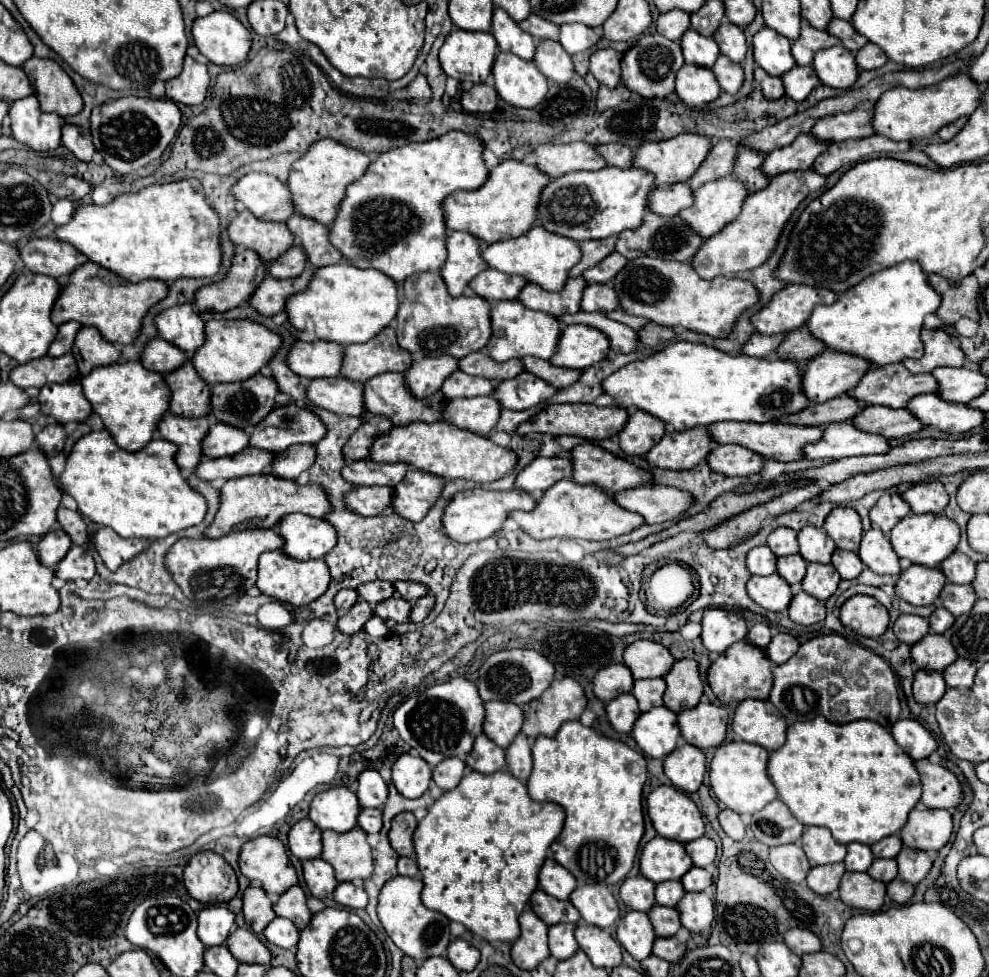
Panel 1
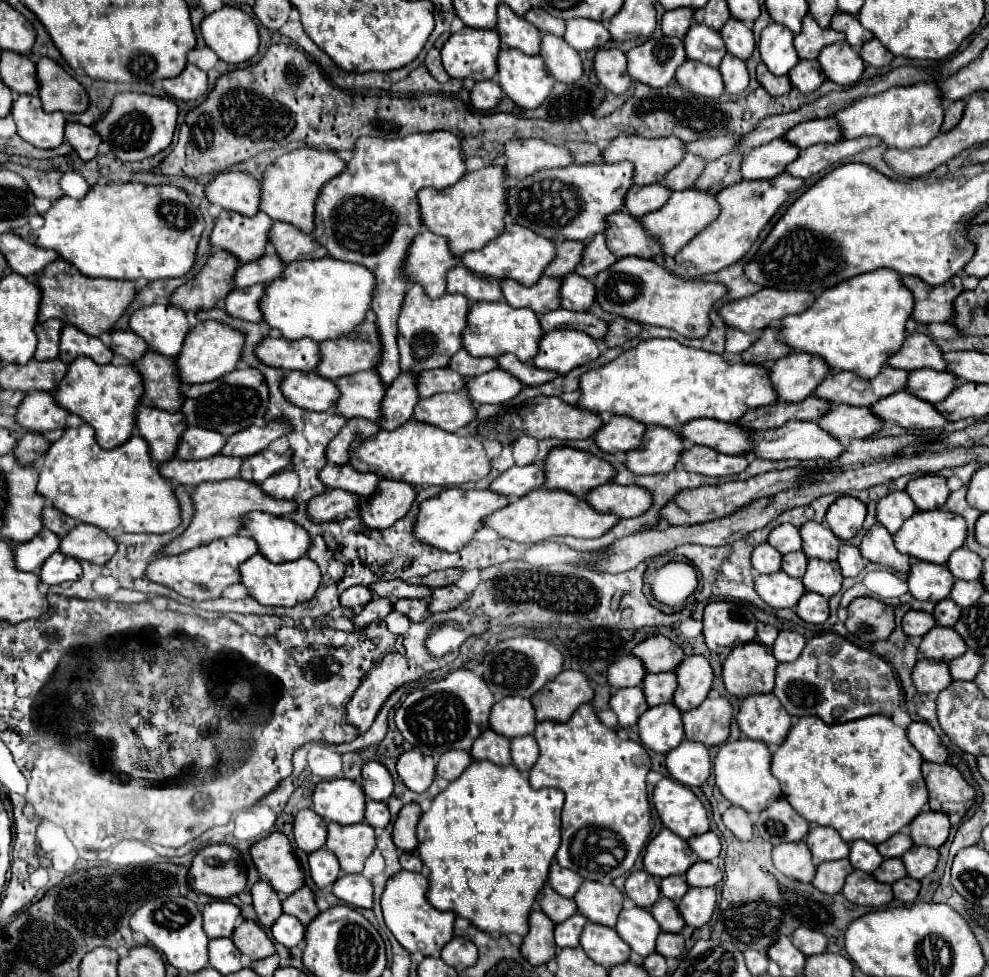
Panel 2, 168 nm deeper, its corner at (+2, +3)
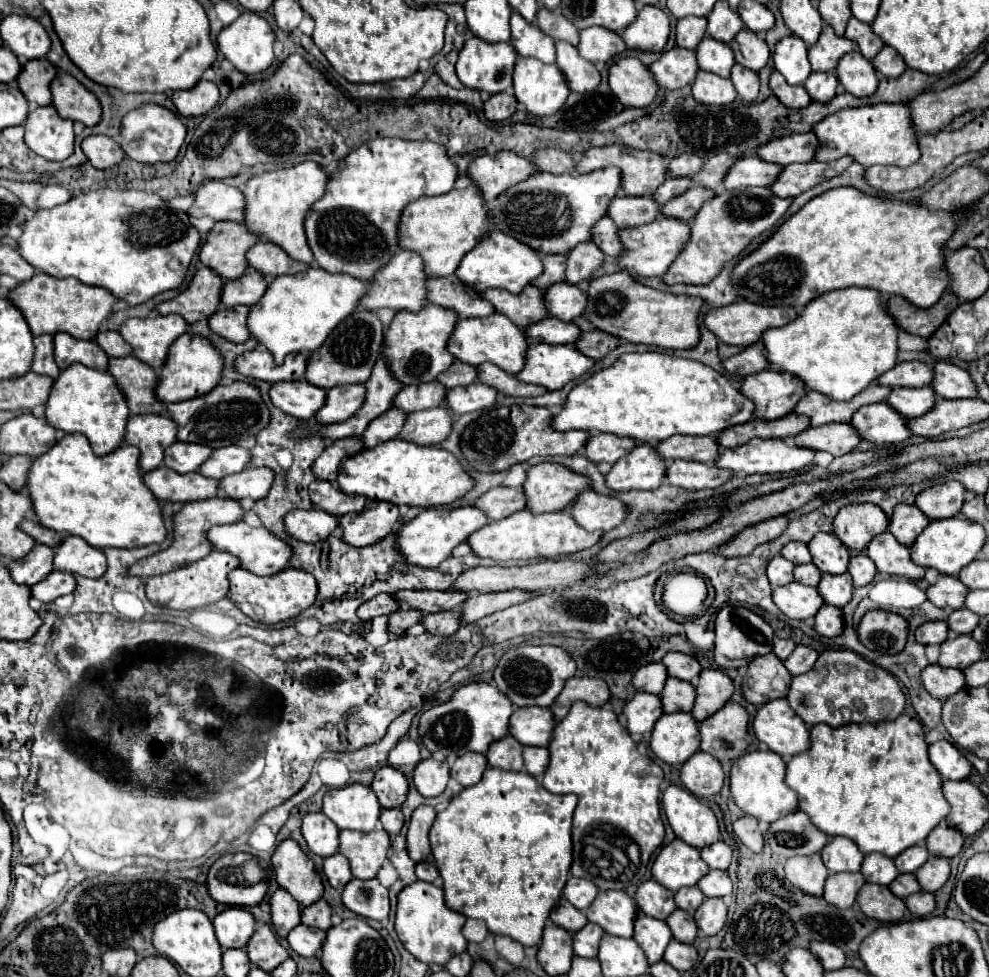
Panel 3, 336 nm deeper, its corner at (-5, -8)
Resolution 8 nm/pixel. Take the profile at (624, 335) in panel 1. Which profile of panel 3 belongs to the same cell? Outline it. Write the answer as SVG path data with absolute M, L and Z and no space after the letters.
M556 317L542 319L538 323L532 323L528 329L524 329L524 335L530 341L542 341L542 343L562 343L562 345L572 345L572 339L580 335L578 327L574 323L560 321Z

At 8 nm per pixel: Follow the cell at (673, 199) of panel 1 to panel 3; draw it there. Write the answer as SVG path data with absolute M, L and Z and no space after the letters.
M614 197L606 213L616 227L640 227L660 215L660 205L652 197Z

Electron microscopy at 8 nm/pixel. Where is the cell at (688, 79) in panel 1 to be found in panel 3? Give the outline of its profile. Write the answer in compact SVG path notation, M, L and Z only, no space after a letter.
M698 71L692 83L692 95L702 105L728 105L736 99L736 89L730 79L708 71Z

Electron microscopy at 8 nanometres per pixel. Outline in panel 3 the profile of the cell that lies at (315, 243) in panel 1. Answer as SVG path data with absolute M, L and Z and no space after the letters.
M258 241L246 253L246 261L248 261L248 267L262 273L266 279L272 279L272 277L284 275L284 273L298 273L308 267L304 263L296 263L294 259L288 259L288 255L284 255L284 251L280 251L280 247L276 247L274 243L268 243L268 241Z

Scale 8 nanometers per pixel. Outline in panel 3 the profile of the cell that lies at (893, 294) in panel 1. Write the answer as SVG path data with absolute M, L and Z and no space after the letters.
M850 287L818 295L788 325L766 329L762 343L772 371L796 377L808 391L848 401L896 365L896 331L876 291Z

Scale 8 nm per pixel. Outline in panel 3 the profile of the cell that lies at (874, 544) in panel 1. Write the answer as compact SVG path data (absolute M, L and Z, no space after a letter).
M886 531L880 533L868 545L868 557L876 563L878 571L908 579L924 579L924 567L910 559L910 549L896 541L896 537Z

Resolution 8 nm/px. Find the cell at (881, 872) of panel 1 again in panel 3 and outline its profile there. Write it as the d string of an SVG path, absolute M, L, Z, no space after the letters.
M902 873L902 875L898 875L898 877L890 883L890 891L892 891L896 897L906 899L908 895L918 893L918 891L920 891L920 885L918 885L918 881L916 881L916 875L912 875L912 873Z

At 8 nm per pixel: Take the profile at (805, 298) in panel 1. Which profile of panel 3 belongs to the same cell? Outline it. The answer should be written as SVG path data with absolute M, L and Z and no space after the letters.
M736 301L732 305L726 307L716 307L710 309L704 315L704 325L722 341L728 345L736 345L736 347L748 347L752 343L756 343L760 339L760 335L768 329L768 327L780 327L784 323L790 323L794 317L798 315L798 311L794 307L760 307L754 303L746 303L746 301Z

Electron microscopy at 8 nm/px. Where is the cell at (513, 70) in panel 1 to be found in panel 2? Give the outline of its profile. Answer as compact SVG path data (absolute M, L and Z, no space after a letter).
M501 48L497 80L503 92L521 108L537 108L555 84L541 56L527 56L515 48Z

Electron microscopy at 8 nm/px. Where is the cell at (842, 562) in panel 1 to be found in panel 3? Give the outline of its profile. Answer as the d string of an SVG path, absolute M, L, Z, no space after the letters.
M858 553L850 559L848 573L854 579L854 587L864 587L864 585L872 583L872 579L876 575L876 565L872 563L872 559L866 553Z

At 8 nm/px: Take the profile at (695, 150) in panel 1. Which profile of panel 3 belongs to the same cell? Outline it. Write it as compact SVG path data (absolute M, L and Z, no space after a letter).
M608 145L608 147L592 147L584 153L584 157L580 161L576 161L576 171L578 173L590 173L594 169L604 169L608 165L616 165L622 171L622 191L626 195L632 197L644 197L644 195L652 195L658 185L666 179L664 175L664 159L660 155L652 155L648 151L636 151L636 149L628 149L628 147L616 147L616 145Z

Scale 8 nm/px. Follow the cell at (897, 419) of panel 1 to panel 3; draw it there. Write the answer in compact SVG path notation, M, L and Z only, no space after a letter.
M828 423L820 427L808 427L800 435L794 437L798 447L808 447L812 451L828 451L834 457L842 457L850 453L860 439L856 439L856 431L848 427L848 423Z

